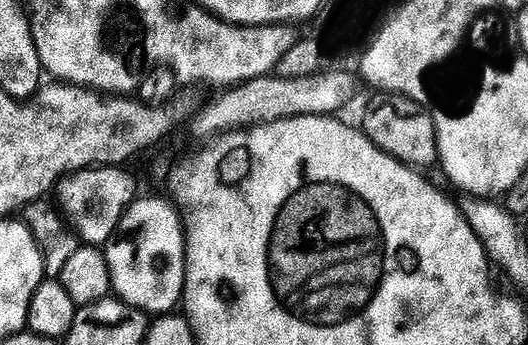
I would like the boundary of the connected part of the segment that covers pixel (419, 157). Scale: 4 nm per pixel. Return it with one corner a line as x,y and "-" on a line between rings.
385,92
376,97
364,113
362,132
380,150
388,153
395,161
401,161
417,171
424,171
427,165
436,165
440,156
440,140
436,138
436,117
424,110
419,101
411,101
399,93

